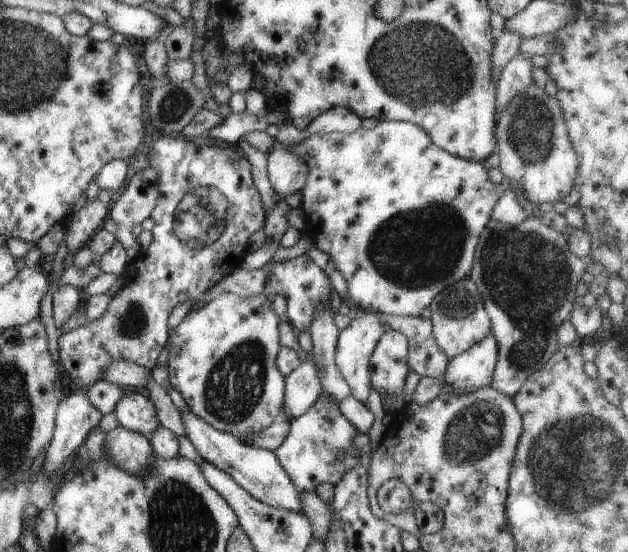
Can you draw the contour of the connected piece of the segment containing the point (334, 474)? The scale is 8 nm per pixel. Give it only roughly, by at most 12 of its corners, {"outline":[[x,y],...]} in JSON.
{"outline":[[320,396],[274,454],[300,491],[336,486],[358,430]]}

